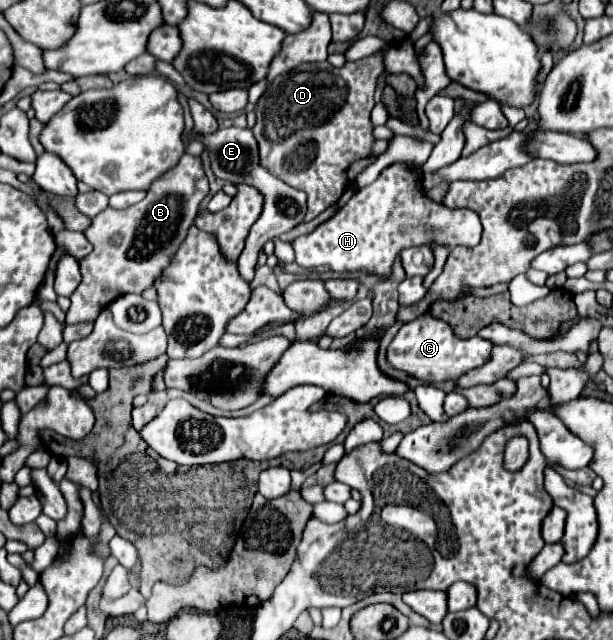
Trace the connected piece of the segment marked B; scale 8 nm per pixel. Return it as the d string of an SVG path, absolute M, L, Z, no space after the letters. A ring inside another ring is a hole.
M183 154L179 164L167 172L167 176L155 180L147 190L147 196L125 210L107 208L99 212L87 230L85 238L93 244L93 252L81 258L83 280L71 294L71 308L67 310L67 324L95 322L105 306L115 298L135 292L141 294L155 282L155 276L163 272L167 260L175 254L181 240L187 236L189 226L197 214L201 200L209 194L207 176L199 156Z

